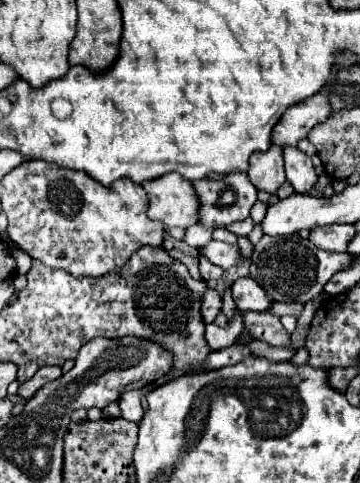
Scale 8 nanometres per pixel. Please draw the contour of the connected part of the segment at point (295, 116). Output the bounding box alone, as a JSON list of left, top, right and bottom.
[272,94,332,146]

